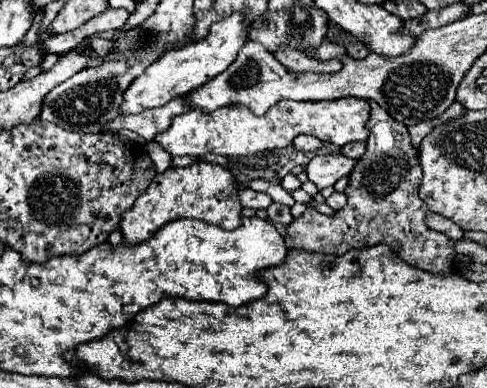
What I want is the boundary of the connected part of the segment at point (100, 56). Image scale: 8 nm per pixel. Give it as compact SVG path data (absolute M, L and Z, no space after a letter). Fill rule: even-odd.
M98 34L92 36L91 46L96 52L96 60L92 60L86 68L98 66L98 64L101 64L105 60L110 52L115 50L114 42L112 40L100 38Z

